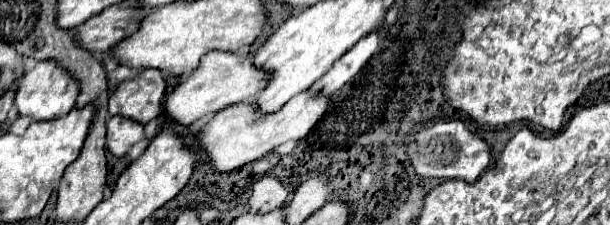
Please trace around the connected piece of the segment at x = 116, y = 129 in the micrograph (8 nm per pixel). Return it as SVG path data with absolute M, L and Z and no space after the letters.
M121 115L111 117L107 121L107 143L105 143L105 147L115 157L123 157L131 149L131 145L135 145L141 139L145 139L143 125L133 123L131 119L125 119Z

